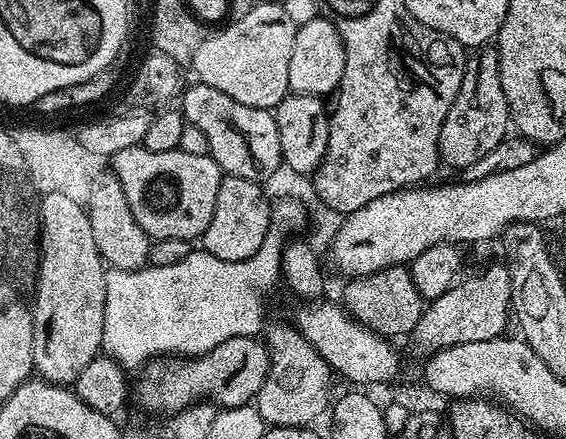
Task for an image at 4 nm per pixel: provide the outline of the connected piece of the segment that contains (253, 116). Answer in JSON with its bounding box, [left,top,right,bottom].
[182,81,284,182]

